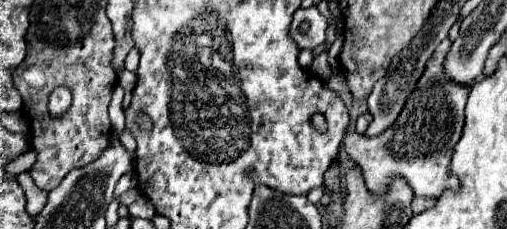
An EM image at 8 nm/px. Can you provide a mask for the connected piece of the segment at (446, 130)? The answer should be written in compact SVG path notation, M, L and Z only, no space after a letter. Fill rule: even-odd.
M444 39L436 47L424 75L416 85L416 93L408 97L408 103L404 105L396 123L384 131L384 135L366 137L354 131L346 133L344 137L344 149L356 167L360 167L364 183L374 197L386 195L396 177L402 177L412 187L414 195L420 197L440 197L446 187L458 187L458 179L448 175L448 163L452 149L462 135L468 89L448 83L442 75L442 61L450 43L450 39Z

